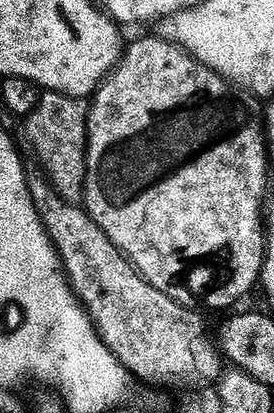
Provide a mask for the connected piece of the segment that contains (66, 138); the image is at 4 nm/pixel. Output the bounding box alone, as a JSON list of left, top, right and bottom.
[25,92,90,203]

